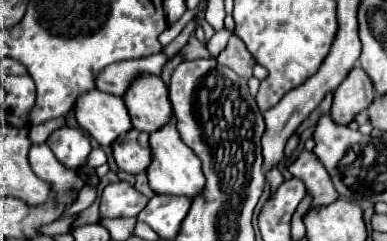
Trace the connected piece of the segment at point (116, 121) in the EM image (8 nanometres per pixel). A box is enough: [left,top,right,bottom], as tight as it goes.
[75,89,133,147]

